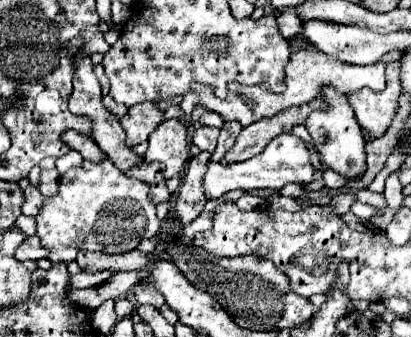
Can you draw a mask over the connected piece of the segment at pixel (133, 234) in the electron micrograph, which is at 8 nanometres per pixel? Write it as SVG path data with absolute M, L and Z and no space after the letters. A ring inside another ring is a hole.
M108 157L104 163L84 161L82 167L60 175L58 183L58 193L46 197L36 215L36 235L50 251L48 259L52 263L70 263L80 251L122 255L136 249L142 239L154 237L160 229L156 207L148 203L148 185L122 175Z

